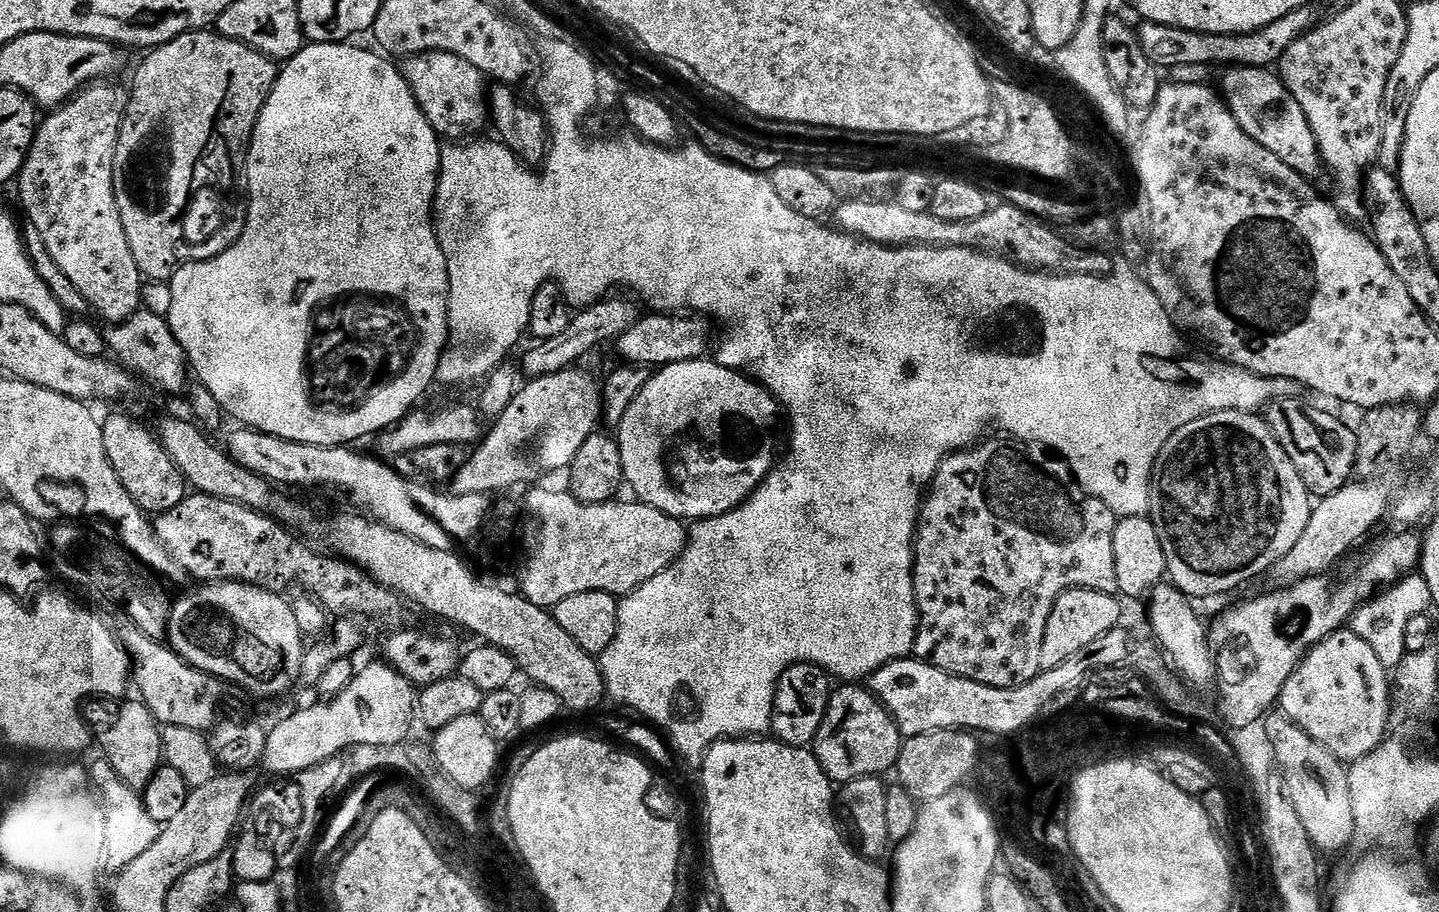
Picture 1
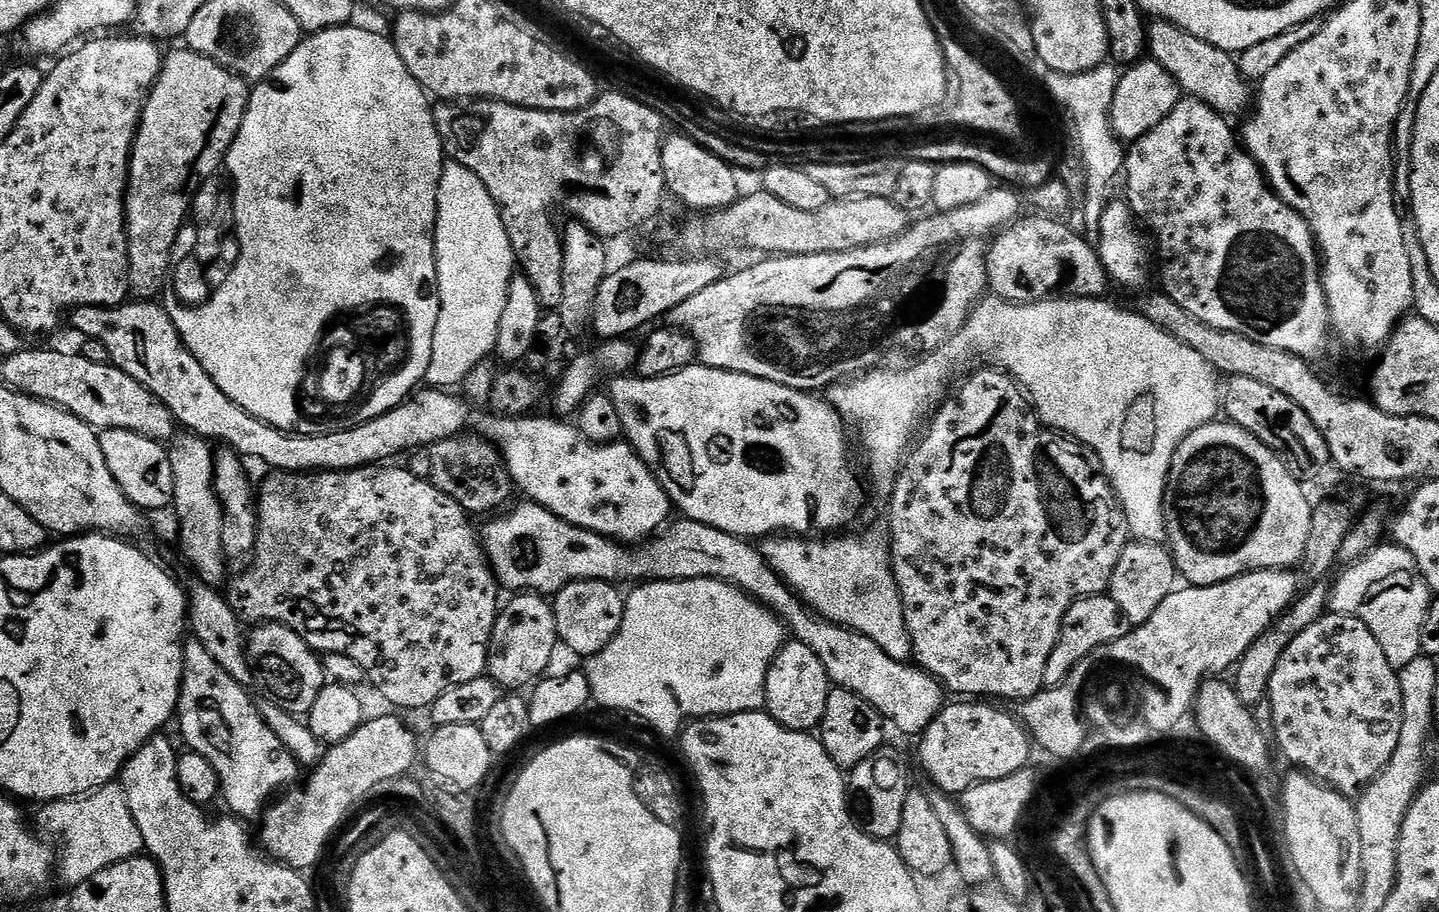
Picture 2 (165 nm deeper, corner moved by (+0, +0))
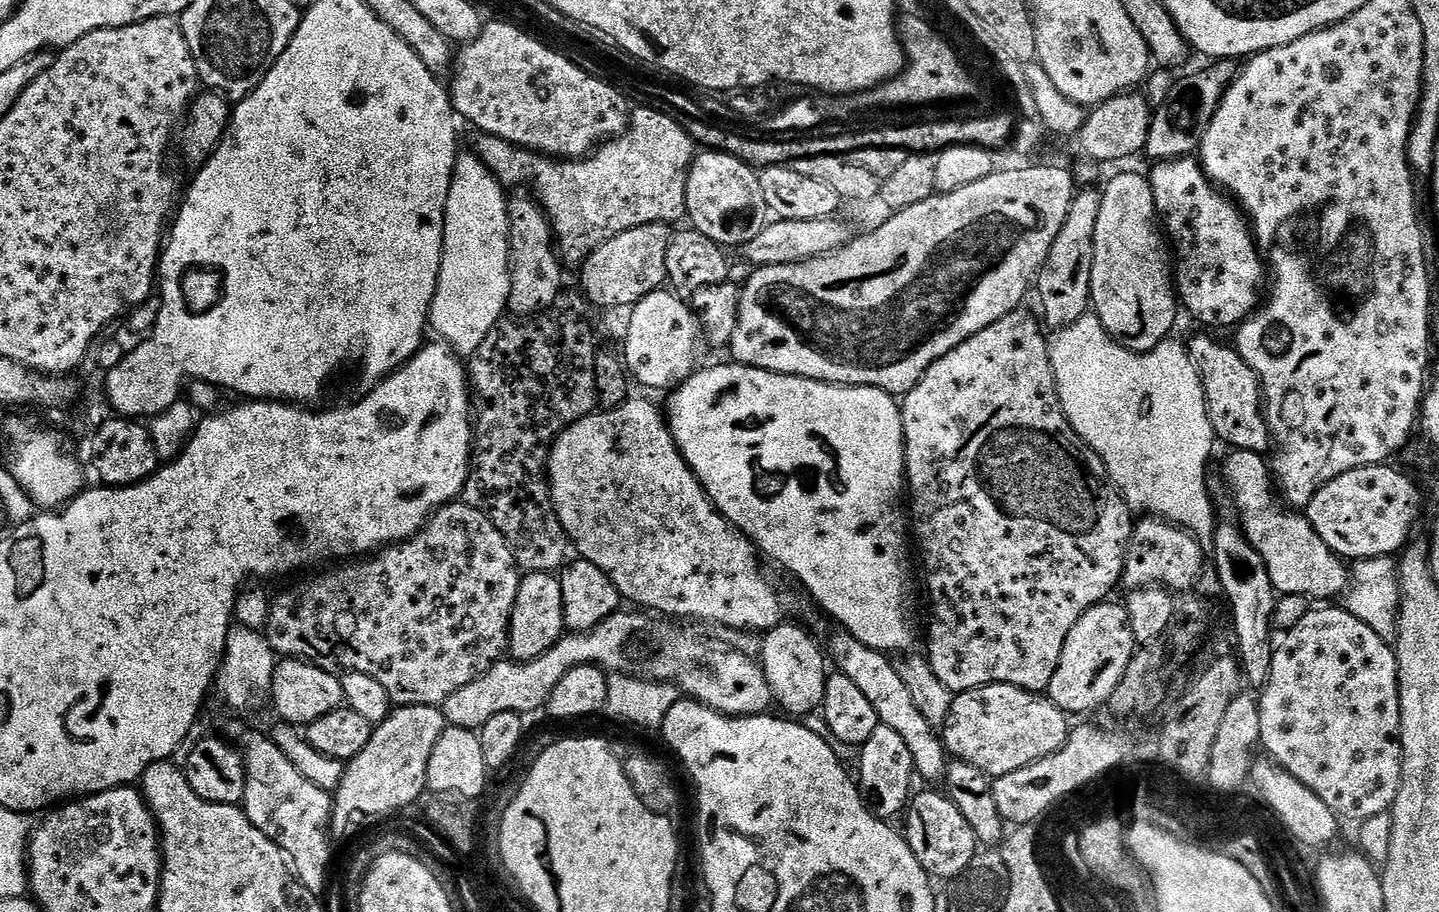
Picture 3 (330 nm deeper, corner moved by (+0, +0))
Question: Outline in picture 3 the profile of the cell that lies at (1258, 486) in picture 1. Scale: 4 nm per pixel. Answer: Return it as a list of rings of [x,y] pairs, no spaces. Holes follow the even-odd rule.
[[[1234,450],[1227,454],[1229,456],[1224,460],[1224,480],[1236,503],[1234,508],[1238,513],[1238,523],[1253,550],[1266,564],[1270,582],[1276,587],[1277,593],[1281,597],[1305,596],[1312,602],[1335,601],[1332,599],[1336,595],[1339,597],[1350,583],[1349,565],[1332,552],[1330,546],[1322,542],[1322,538],[1318,538],[1307,515],[1282,507],[1274,491],[1269,461],[1263,455],[1239,454]]]

